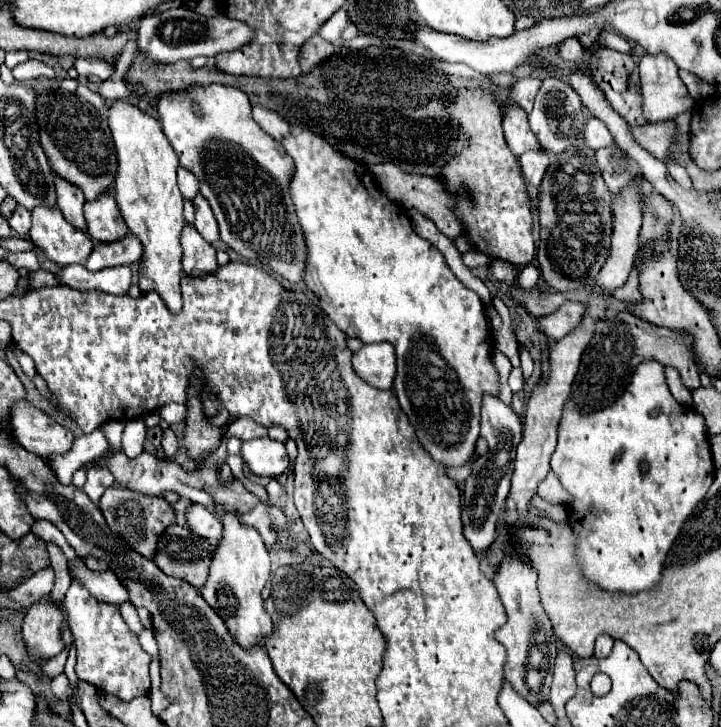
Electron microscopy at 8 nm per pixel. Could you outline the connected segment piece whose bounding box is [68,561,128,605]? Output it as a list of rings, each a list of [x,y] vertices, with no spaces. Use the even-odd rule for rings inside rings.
[[[82,561],[68,563],[68,565],[70,565],[72,577],[82,581],[98,601],[112,603],[112,605],[120,605],[128,601],[128,591],[124,589],[124,583],[110,569],[96,573],[96,571],[90,571]]]

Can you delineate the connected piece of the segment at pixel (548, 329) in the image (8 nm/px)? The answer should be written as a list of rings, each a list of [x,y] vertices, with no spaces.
[[[566,301],[558,311],[538,317],[538,331],[544,333],[550,341],[558,341],[568,335],[584,315],[584,303]]]

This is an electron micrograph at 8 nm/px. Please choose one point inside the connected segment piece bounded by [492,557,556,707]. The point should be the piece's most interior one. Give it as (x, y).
(528, 630)

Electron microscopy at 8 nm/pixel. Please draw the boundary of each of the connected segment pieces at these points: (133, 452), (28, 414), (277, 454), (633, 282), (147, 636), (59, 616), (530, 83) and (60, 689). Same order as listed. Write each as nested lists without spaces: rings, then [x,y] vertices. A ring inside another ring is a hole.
[[[142,419],[128,421],[122,433],[124,453],[128,457],[136,457],[140,451],[144,451],[144,441],[146,441],[146,423]]]
[[[18,401],[14,405],[10,423],[16,441],[40,457],[52,457],[72,449],[72,431],[64,429],[60,423],[28,401]]]
[[[268,437],[254,439],[254,441],[242,441],[240,455],[250,467],[250,471],[258,477],[278,477],[286,469],[292,471],[284,443],[276,445]]]
[[[632,269],[632,275],[630,275],[628,283],[622,289],[618,289],[614,293],[614,297],[622,299],[622,301],[636,301],[640,297],[640,291],[638,291],[638,271],[636,269]]]
[[[144,631],[144,633],[140,633],[138,639],[140,639],[142,649],[144,649],[150,657],[156,657],[156,655],[158,655],[158,645],[156,645],[156,639],[154,639],[154,633],[152,633],[152,631]]]
[[[48,597],[38,601],[26,611],[22,635],[32,659],[50,659],[58,655],[66,645],[62,641],[62,629],[68,623],[68,615]]]
[[[518,79],[510,93],[508,93],[508,101],[522,107],[526,113],[530,113],[533,109],[534,97],[538,93],[538,87],[540,87],[540,79]]]
[[[60,673],[58,677],[52,679],[52,691],[58,699],[68,699],[70,697],[70,689],[68,689],[68,679],[64,673]]]

